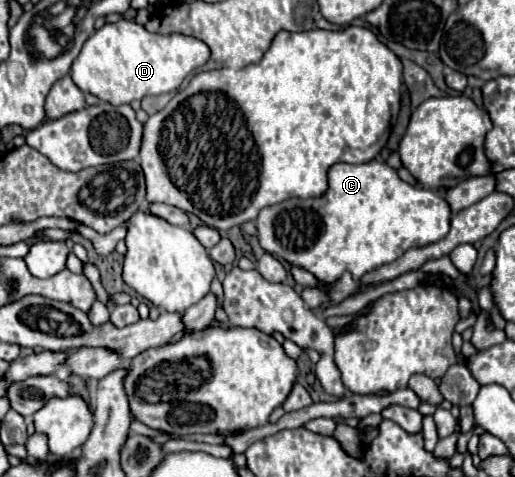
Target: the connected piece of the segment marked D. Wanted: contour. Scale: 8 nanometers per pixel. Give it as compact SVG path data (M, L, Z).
M120 19L118 23L106 23L88 37L80 55L72 63L70 77L82 91L96 95L110 105L124 105L146 95L176 91L184 77L206 63L208 55L208 45L200 39L176 33L150 33L136 21Z

